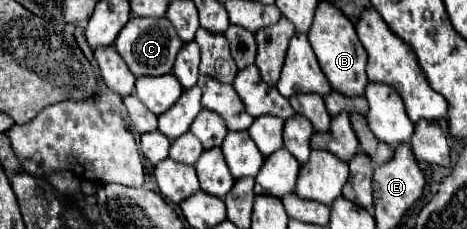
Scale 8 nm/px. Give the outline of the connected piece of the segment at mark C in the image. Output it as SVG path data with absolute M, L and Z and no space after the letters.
M130 18L128 24L120 30L116 42L116 50L126 60L128 68L134 76L162 76L168 74L174 66L176 54L182 48L182 42L178 44L176 30L172 28L172 22L168 18Z

